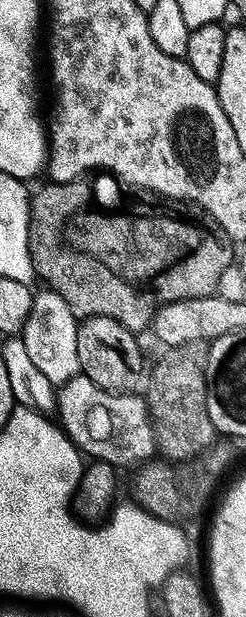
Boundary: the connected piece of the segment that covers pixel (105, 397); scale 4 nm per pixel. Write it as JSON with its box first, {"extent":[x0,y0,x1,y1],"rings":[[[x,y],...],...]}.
{"extent":[55,374,157,470],"rings":[[[78,374],[56,389],[55,416],[59,421],[61,431],[68,436],[72,444],[94,461],[112,464],[121,470],[129,467],[132,469],[134,466],[152,461],[157,452],[153,419],[149,416],[149,406],[144,395],[108,392],[95,386],[95,382],[91,382],[91,378]]]}

